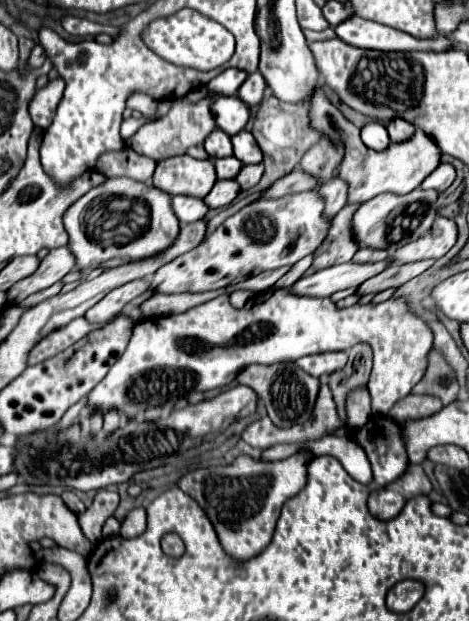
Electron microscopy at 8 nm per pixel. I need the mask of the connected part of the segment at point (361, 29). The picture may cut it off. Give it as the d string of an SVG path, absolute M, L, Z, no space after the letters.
M351 16L335 26L335 34L357 48L373 48L385 52L407 52L407 50L451 50L453 42L447 36L437 36L433 42L425 42L419 38L409 38L409 34L393 30L385 24L363 20L359 16Z

